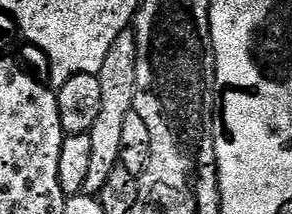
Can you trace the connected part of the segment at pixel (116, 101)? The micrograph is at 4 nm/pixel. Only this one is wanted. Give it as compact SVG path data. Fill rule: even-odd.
M127 29L117 37L115 44L107 52L107 60L103 60L103 68L99 72L103 98L99 108L99 118L95 120L91 136L91 165L87 171L87 184L84 193L90 196L100 195L112 170L121 161L121 145L123 144L123 120L134 113L133 101L137 99L139 83L137 83L137 38L132 29Z

